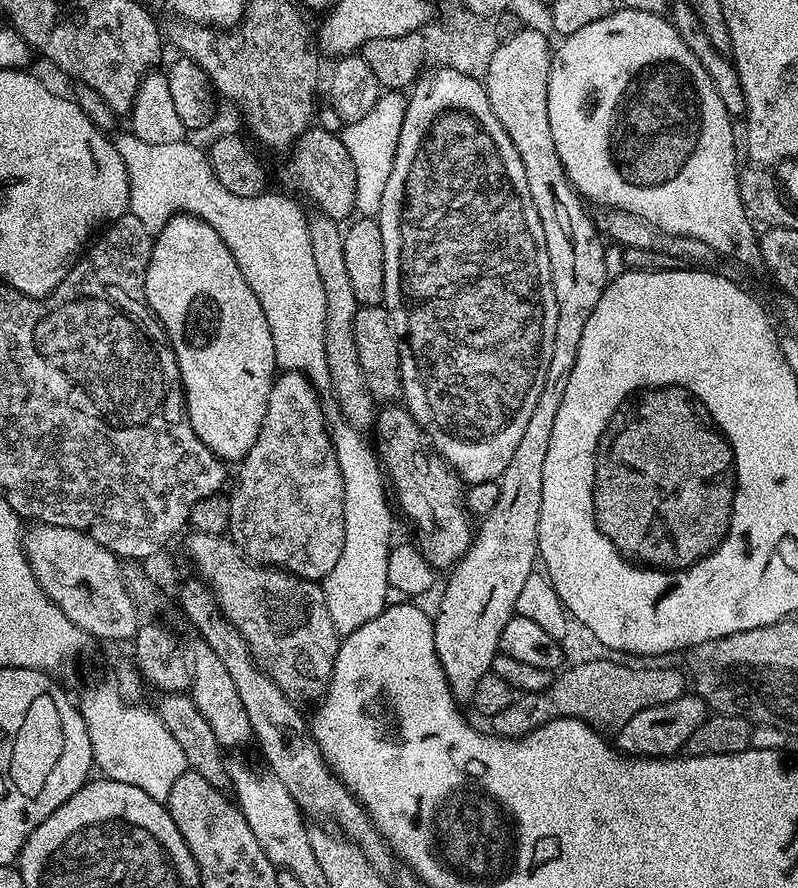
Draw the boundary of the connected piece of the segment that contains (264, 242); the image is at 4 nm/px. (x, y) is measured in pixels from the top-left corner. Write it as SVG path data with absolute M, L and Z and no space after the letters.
M124 130L120 137L115 137L114 143L126 166L131 216L138 218L138 222L154 234L161 232L173 216L181 214L196 216L210 225L218 238L226 242L230 254L234 254L234 262L238 262L242 278L250 282L250 290L254 290L254 298L258 298L258 306L262 306L262 314L266 314L270 338L274 338L277 369L300 372L317 390L331 389L330 366L326 366L326 290L322 290L322 278L318 278L318 266L314 263L314 250L310 250L309 213L304 213L288 196L265 194L238 198L238 194L230 194L230 190L218 182L207 151L188 144L187 139L151 144Z

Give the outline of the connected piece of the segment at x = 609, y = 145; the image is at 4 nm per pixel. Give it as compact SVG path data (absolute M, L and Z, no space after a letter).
M620 8L613 10L598 22L590 22L590 26L582 26L582 30L563 37L559 43L560 48L558 44L552 57L552 69L548 75L548 113L550 130L554 130L556 153L558 158L562 158L572 187L585 201L593 200L596 204L605 204L605 209L616 209L637 215L670 234L702 239L721 257L733 256L740 264L759 269L764 259L760 253L757 229L753 221L748 219L740 197L740 177L738 167L736 168L736 136L732 133L733 117L728 115L726 106L722 106L722 98L718 98L718 90L714 90L714 82L710 82L710 74L706 74L706 70L702 70L702 62L698 62L698 58L690 54L690 46L682 42L671 19L642 10Z

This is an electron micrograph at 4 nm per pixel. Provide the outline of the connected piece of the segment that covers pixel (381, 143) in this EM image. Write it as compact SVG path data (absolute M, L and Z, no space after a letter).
M398 90L385 91L381 93L369 114L341 129L341 140L355 166L356 209L361 217L374 218L379 215L382 193L393 169L393 158L396 156L397 140L401 134L402 122L405 120L406 106L405 93Z

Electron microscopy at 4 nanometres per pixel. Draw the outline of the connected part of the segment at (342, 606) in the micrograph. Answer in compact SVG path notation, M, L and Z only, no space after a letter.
M346 422L339 423L333 423L330 431L334 454L338 458L338 468L342 470L344 482L346 542L342 546L342 558L338 558L334 570L330 570L330 574L324 577L322 587L326 606L330 610L330 618L337 633L345 637L358 630L358 626L366 626L370 618L377 616L386 607L388 588L386 564L394 537L392 537L393 505L386 491L386 476L382 471L375 447L364 441L365 433L352 428Z

